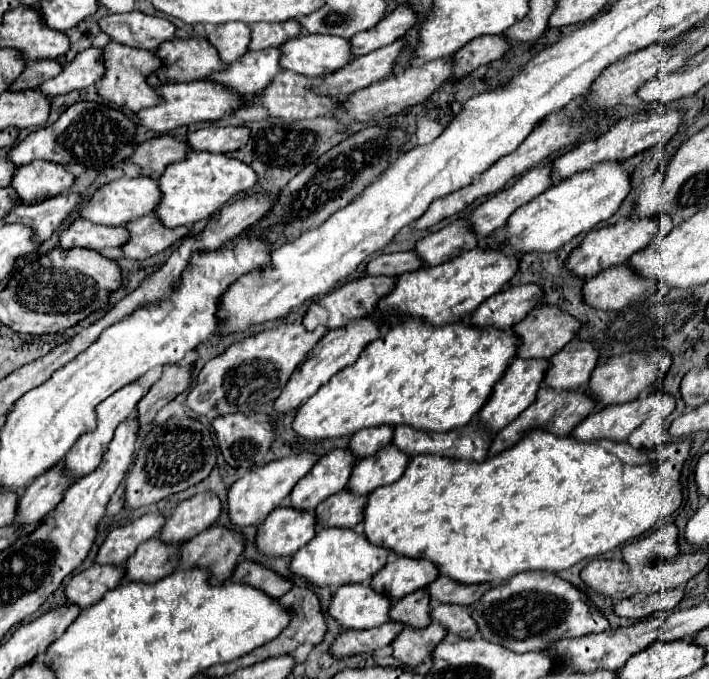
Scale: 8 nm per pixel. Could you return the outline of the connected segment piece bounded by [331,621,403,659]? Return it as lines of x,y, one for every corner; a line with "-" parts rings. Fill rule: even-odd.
389,621
389,623
383,623
381,627
367,629
367,631
357,631
357,629
343,631
335,639
331,653
341,659
359,655
359,653
373,653
375,649
389,645
401,633
401,629
403,629
403,623

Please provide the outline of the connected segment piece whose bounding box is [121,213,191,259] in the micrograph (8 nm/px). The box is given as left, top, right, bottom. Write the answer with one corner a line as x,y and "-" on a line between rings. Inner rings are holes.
149,213
141,219
135,219
125,225
129,231
129,239
125,245
121,245
125,259
147,259
167,247
171,247
175,241
183,239
191,229
189,227
175,227
167,229
161,225
161,221

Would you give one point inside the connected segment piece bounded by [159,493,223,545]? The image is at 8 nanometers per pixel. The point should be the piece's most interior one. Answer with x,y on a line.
197,513

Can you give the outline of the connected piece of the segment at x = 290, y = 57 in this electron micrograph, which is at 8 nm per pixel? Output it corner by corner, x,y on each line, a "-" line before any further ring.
311,33
287,39
279,45
279,51
281,69
307,77
321,77
331,71
337,71
353,57
347,39

